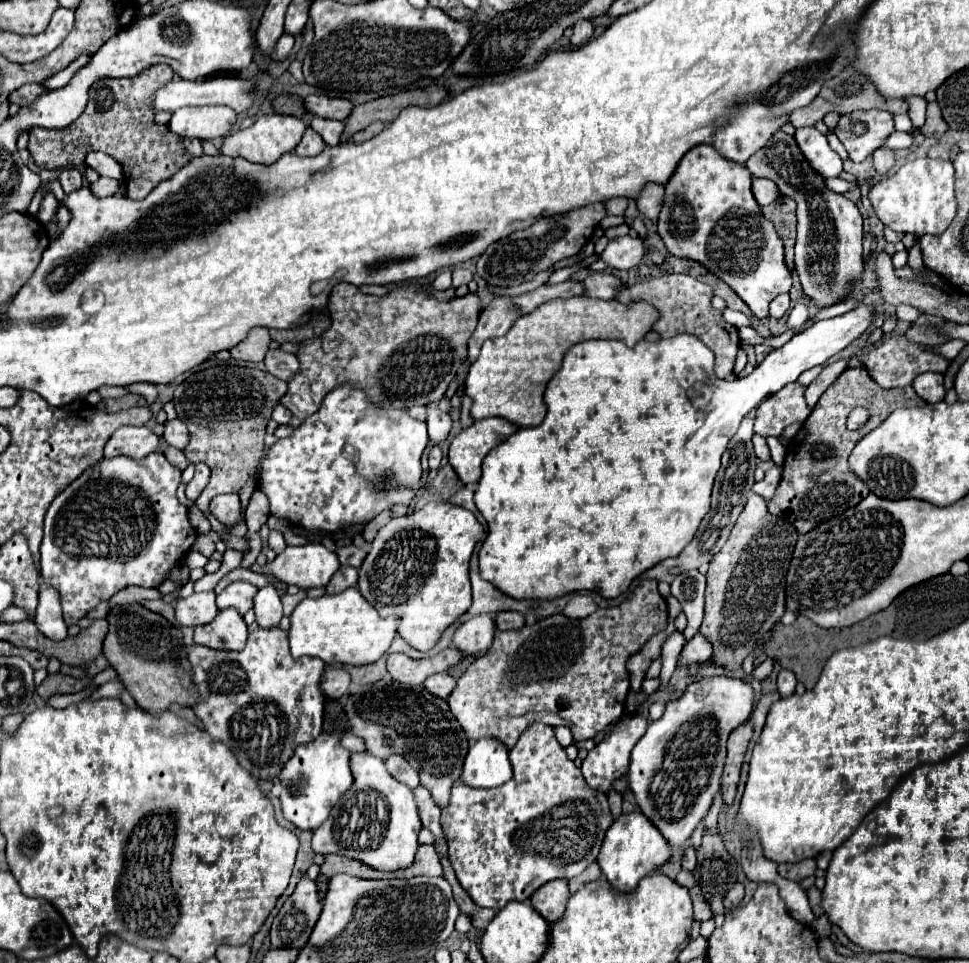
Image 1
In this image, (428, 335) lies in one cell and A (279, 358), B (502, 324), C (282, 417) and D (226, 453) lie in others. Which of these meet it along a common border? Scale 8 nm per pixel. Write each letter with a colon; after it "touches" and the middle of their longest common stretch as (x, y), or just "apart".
A: touches (298, 368)
B: touches (471, 333)
C: touches (287, 408)
D: touches (284, 394)

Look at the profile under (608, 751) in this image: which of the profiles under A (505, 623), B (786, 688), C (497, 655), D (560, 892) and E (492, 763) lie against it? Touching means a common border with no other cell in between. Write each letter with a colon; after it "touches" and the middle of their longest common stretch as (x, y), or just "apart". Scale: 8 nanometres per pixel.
A: apart
B: apart
C: touches (615, 721)
D: apart
E: apart

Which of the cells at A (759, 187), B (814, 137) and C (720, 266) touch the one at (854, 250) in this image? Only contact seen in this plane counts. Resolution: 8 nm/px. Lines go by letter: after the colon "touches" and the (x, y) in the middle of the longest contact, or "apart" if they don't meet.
A: touches (771, 180)
B: touches (807, 159)
C: touches (749, 170)

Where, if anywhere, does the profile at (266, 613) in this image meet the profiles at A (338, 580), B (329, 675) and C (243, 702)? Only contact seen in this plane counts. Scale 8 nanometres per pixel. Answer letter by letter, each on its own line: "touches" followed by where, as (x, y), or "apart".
A: apart
B: apart
C: touches (267, 628)

